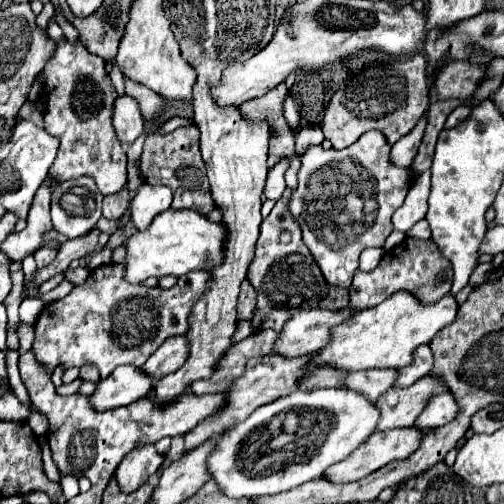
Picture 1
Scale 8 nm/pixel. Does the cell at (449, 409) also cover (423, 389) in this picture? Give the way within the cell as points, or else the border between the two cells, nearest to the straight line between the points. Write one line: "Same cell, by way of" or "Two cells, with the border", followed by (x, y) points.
Two cells, with the border (413, 427), (416, 418), (422, 413), (428, 400), (437, 393), (447, 391)

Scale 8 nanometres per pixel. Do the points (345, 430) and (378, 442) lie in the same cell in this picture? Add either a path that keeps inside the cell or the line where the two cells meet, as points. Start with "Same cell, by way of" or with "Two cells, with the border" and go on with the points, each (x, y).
Two cells, with the border (344, 459), (350, 456), (352, 452), (355, 452), (356, 448), (363, 444), (364, 440), (367, 440), (368, 436), (372, 435), (375, 431)

